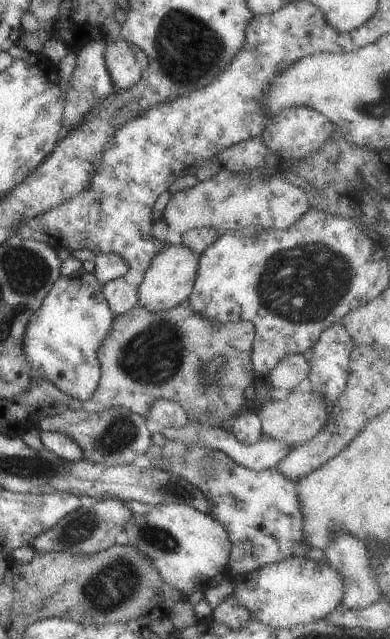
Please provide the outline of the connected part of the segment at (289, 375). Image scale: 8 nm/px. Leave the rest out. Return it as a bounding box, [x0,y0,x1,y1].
[266,353,308,390]

